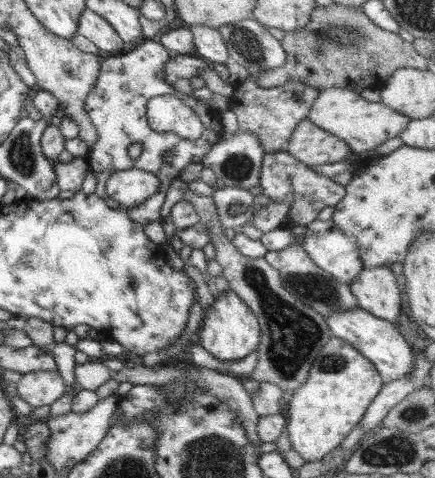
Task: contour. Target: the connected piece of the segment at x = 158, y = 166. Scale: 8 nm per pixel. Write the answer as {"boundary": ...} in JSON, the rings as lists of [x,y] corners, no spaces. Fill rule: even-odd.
{"boundary":[[[143,39],[133,45],[133,51],[130,53],[109,55],[105,60],[100,61],[101,68],[97,83],[92,87],[84,103],[84,110],[90,117],[98,135],[96,142],[86,156],[88,167],[96,177],[95,194],[101,197],[108,206],[109,199],[106,199],[108,197],[106,193],[107,180],[112,173],[125,169],[142,169],[159,178],[158,193],[151,195],[141,205],[124,210],[131,219],[144,226],[160,219],[159,211],[165,202],[167,189],[178,177],[179,171],[185,169],[189,164],[201,163],[202,161],[199,153],[197,153],[197,157],[185,157],[185,149],[187,149],[185,145],[197,149],[199,140],[181,141],[181,137],[173,132],[155,133],[155,130],[148,126],[148,120],[145,119],[145,106],[149,99],[156,95],[176,95],[193,111],[203,109],[199,99],[177,91],[171,82],[164,79],[162,69],[168,59],[167,51],[155,39]],[[133,143],[140,143],[143,146],[143,151],[137,159],[131,159],[128,154],[128,147]],[[168,151],[170,151],[170,158],[164,160],[164,155]]]}

